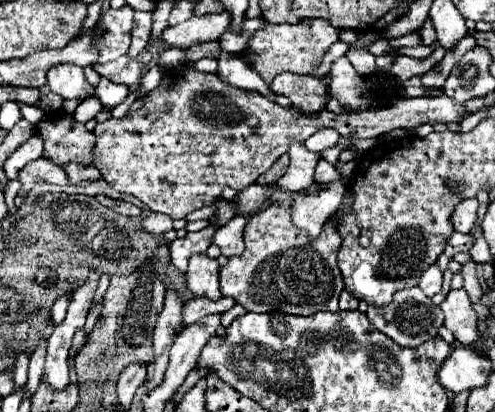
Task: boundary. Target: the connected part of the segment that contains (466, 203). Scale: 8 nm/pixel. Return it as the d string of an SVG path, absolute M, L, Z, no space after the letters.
M466 198L460 200L452 212L452 224L456 232L468 234L470 228L476 222L476 210L478 210L478 200L476 198Z

